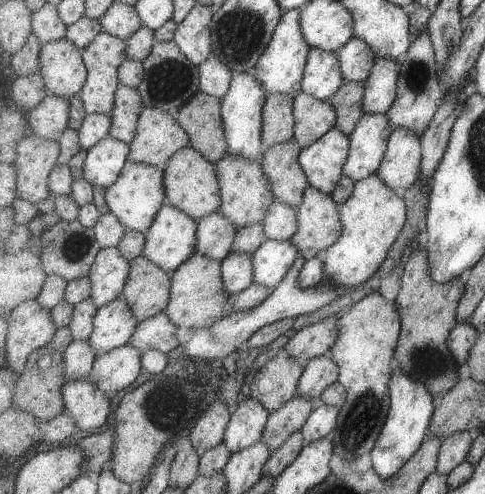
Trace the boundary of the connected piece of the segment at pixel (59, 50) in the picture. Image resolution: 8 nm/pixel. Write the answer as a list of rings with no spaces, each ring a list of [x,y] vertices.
[[[68,37],[42,47],[39,73],[52,93],[69,98],[80,94],[89,78],[83,51]]]

